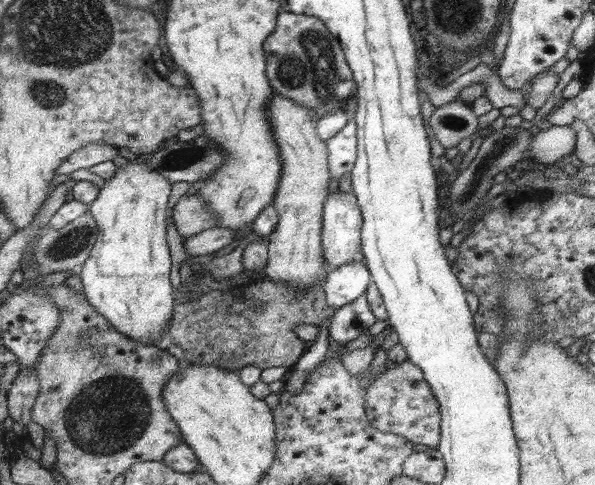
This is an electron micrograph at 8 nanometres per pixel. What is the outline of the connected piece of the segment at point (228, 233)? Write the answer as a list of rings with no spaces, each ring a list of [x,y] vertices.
[[[216,227],[189,236],[187,240],[183,240],[183,246],[190,256],[204,256],[228,247],[233,240],[235,232],[232,229]]]

